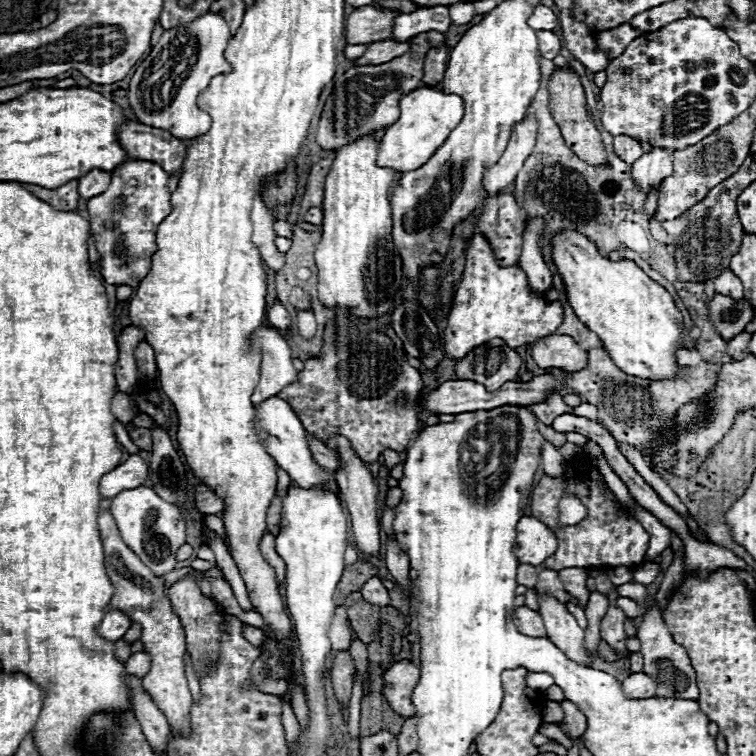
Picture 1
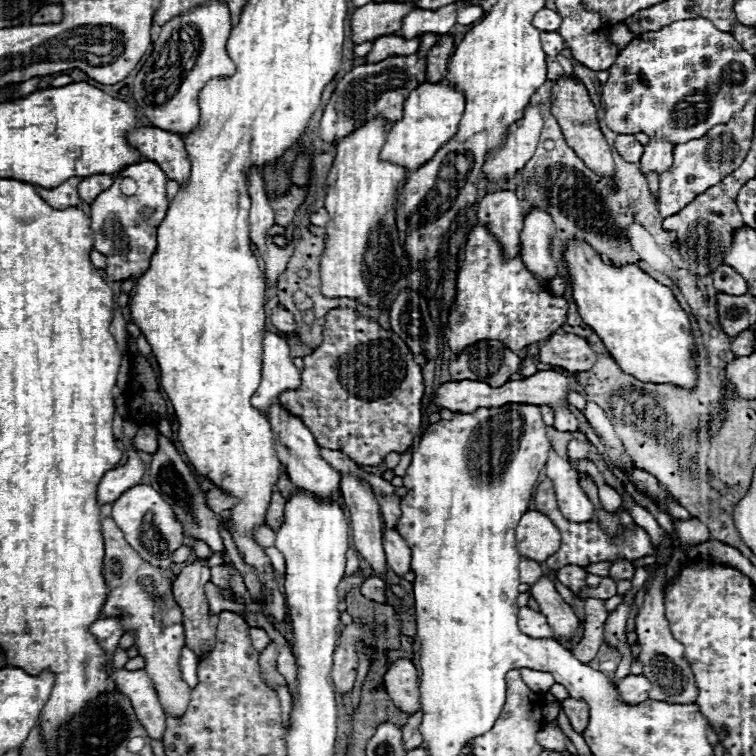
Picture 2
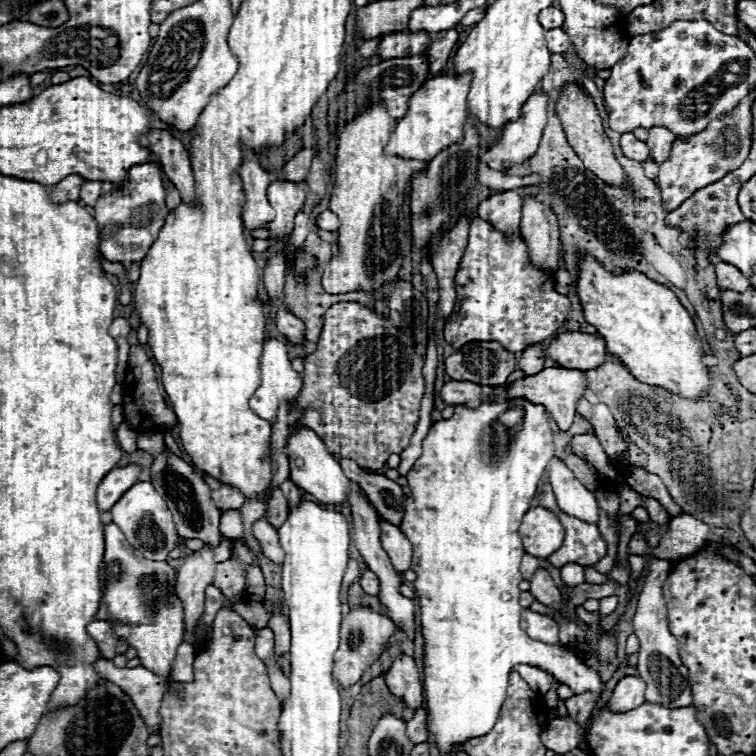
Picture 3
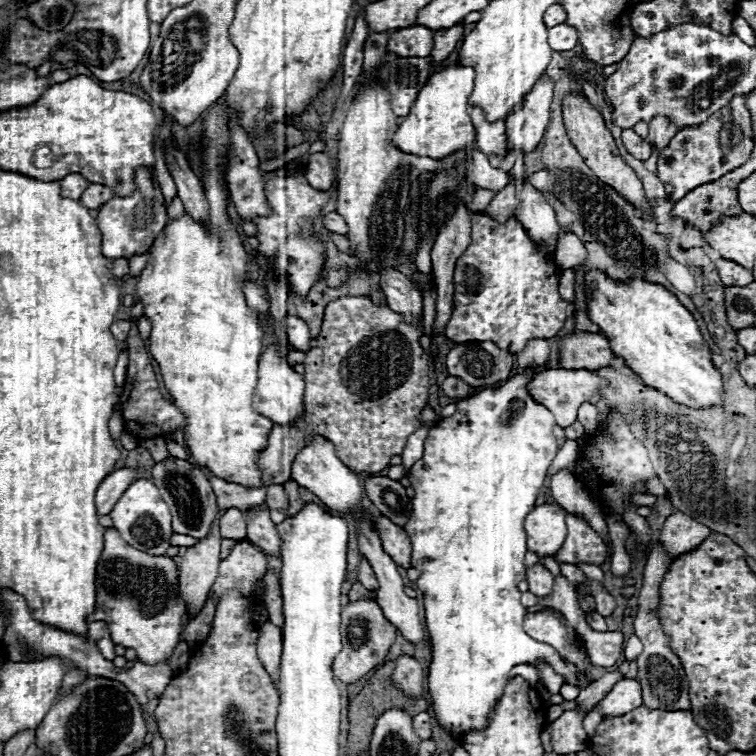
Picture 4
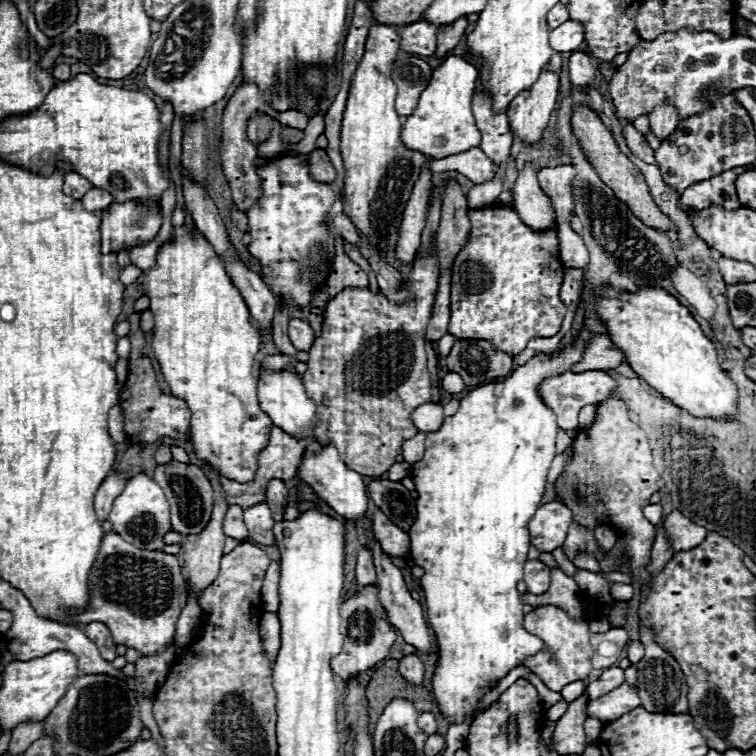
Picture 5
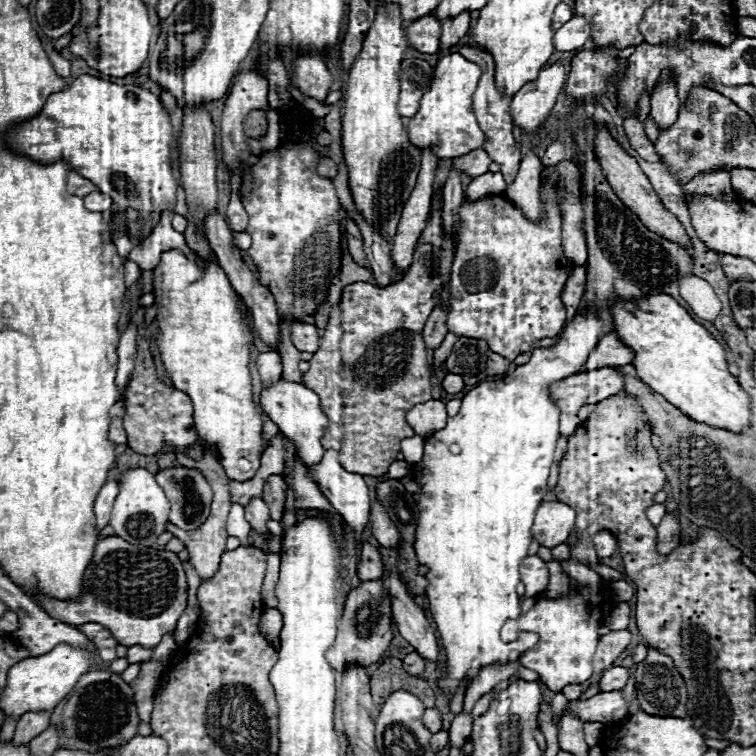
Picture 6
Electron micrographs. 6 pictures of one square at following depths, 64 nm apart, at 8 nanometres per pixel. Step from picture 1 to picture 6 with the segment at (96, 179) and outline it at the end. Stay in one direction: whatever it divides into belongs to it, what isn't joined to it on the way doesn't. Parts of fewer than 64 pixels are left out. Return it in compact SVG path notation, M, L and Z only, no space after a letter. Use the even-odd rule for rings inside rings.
M96 190L88 196L84 196L84 206L90 212L108 212L108 210L112 210L112 198L108 194L102 194Z

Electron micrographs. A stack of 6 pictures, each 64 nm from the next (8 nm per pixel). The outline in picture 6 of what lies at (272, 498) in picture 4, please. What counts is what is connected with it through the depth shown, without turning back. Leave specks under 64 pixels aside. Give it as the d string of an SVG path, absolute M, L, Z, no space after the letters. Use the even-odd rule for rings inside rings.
M272 474L264 486L264 502L270 508L270 516L272 520L280 520L282 512L284 512L284 500L286 500L286 490L288 484L284 482L282 476Z

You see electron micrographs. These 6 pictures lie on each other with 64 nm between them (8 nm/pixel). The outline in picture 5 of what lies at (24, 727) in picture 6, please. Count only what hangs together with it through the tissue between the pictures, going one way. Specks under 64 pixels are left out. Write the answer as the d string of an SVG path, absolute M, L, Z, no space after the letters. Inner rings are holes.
M44 720L40 722L22 722L12 730L12 740L8 746L10 754L22 754L30 742L38 740L44 734Z

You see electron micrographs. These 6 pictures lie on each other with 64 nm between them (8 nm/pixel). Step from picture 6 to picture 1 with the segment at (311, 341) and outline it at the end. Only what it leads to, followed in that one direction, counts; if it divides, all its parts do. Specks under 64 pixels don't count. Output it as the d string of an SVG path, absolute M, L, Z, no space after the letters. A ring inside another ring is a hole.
M278 300L268 308L266 318L268 318L268 322L270 322L274 328L278 328L278 330L288 330L290 324L292 324L290 314L286 312L286 308L284 308Z

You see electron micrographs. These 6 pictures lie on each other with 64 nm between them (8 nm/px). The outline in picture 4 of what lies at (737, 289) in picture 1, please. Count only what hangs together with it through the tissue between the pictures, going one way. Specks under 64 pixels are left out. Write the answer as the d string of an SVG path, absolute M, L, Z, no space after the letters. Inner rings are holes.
M720 258L716 262L716 268L720 272L720 278L724 282L724 286L748 286L750 282L754 282L754 276L748 268L732 262L732 260L724 260Z

